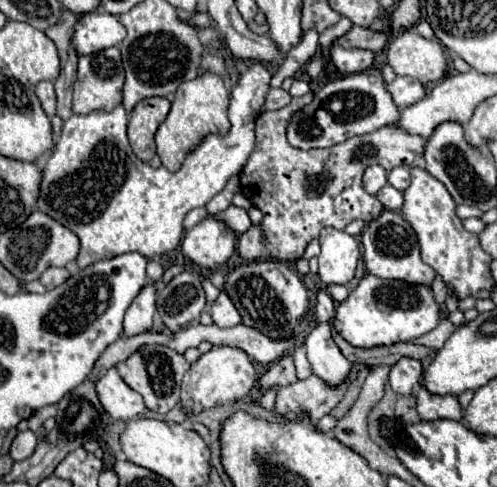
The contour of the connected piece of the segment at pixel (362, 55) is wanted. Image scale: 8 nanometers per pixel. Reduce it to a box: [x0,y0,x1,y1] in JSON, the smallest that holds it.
[330,46,374,74]

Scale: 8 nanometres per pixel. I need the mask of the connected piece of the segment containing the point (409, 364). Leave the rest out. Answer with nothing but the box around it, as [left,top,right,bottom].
[390,358,422,396]

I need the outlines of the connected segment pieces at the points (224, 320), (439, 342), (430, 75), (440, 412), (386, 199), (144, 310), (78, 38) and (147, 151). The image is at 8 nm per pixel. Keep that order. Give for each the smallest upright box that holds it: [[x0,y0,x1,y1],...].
[[212,292,240,328],[414,320,456,348],[388,30,446,84],[416,388,462,422],[376,184,404,210],[124,284,156,336],[72,10,126,56],[128,98,170,162]]

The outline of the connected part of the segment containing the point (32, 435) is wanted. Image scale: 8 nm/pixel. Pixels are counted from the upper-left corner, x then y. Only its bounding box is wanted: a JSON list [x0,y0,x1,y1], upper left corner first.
[10,430,38,462]

